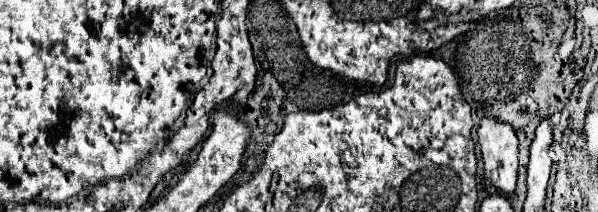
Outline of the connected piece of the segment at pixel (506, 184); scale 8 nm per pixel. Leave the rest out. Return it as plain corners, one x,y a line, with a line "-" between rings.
483,118
477,132
481,144
481,156
485,162
485,178
499,192
511,194
517,182
517,136
505,122

